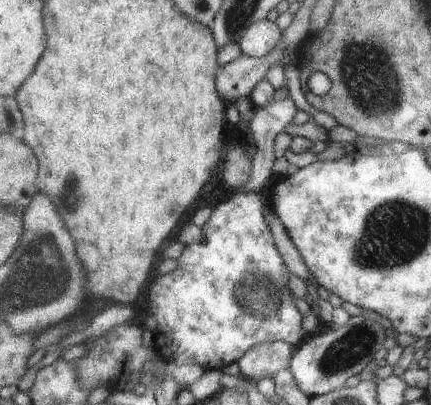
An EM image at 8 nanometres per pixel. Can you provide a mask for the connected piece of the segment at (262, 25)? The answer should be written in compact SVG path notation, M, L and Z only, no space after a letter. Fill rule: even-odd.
M258 20L246 27L236 43L245 56L270 57L276 44L282 40L281 34L274 21Z

